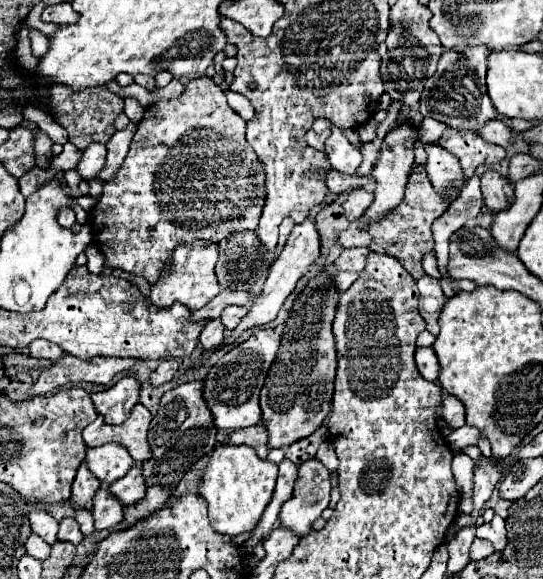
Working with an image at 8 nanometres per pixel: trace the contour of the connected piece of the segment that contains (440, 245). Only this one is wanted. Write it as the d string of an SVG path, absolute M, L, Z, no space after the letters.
M486 163L481 164L473 176L465 182L461 194L457 200L453 200L449 204L449 208L437 218L437 222L433 222L433 238L435 238L435 256L437 256L437 266L441 270L441 286L447 288L445 296L453 296L457 292L453 280L447 276L445 272L445 264L447 264L447 254L449 254L449 236L459 230L461 226L465 226L465 222L477 218L481 206L483 206L483 196L479 190L479 176L481 172L485 172L489 168Z

